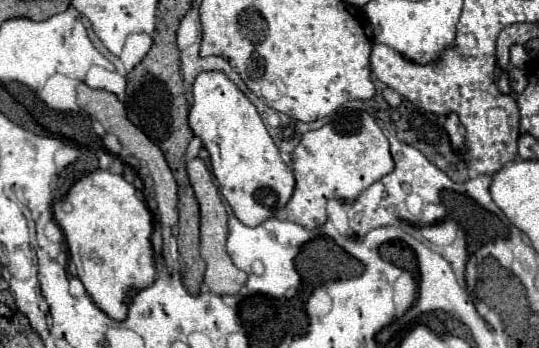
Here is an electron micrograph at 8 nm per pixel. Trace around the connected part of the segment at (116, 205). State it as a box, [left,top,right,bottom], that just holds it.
[53,169,155,321]

